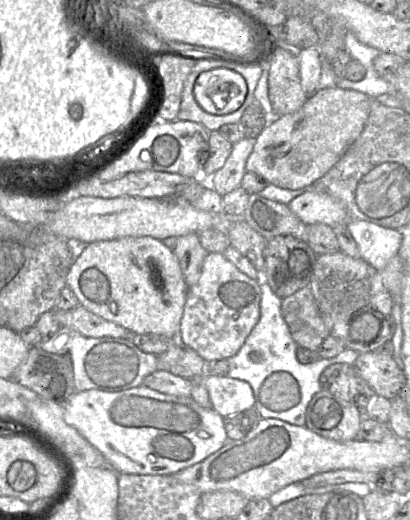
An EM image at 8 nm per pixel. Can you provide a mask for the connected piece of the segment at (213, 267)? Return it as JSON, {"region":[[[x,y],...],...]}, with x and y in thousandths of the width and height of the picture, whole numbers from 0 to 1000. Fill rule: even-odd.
{"region":[[[507,487],[498,498],[480,544],[459,556],[439,621],[434,658],[463,667],[500,694],[517,698],[571,685],[634,612],[634,538],[612,537],[588,523],[541,487]]]}

